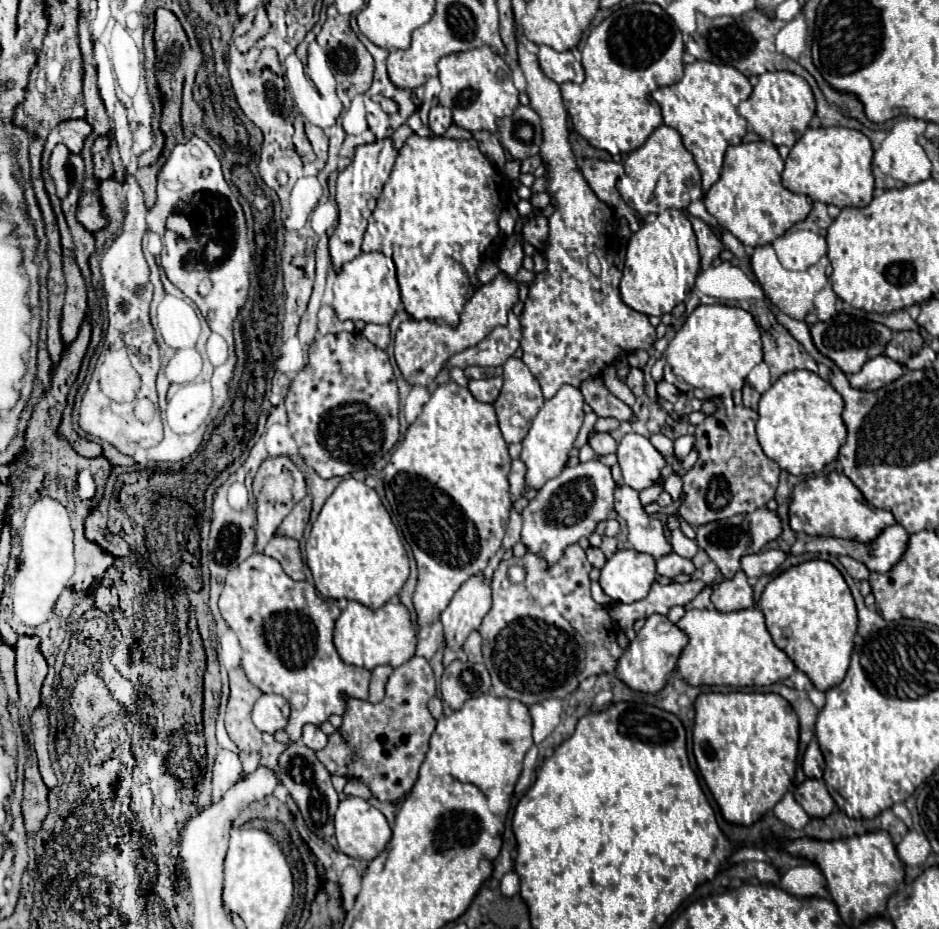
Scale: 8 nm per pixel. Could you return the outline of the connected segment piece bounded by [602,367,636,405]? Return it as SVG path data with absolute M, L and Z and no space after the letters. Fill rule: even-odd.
M606 367L604 373L602 373L602 379L604 379L604 387L614 395L618 397L620 401L624 401L626 405L634 405L634 395L632 391L626 387L626 383L622 383L618 377L616 377L616 369L614 367Z

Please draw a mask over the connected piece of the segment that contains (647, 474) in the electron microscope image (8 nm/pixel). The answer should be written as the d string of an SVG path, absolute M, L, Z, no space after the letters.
M628 433L618 443L618 465L622 469L624 483L636 491L654 485L660 477L666 459L652 447L652 443L638 435Z

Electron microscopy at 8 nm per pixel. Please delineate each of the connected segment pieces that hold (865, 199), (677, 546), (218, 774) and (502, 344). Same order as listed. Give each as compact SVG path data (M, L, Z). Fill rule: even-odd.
M846 127L808 129L792 147L782 171L782 185L794 193L802 193L814 201L832 203L836 207L866 207L874 193L872 175L872 143L870 139Z
M670 513L668 515L668 529L670 529L670 545L672 545L672 551L678 553L680 557L686 557L686 559L692 559L698 551L698 545L696 541L690 541L682 529L680 529L680 517L678 513Z
M222 749L214 763L214 795L212 795L212 799L218 801L224 795L224 791L236 783L240 773L242 773L240 755Z
M510 311L508 313L508 323L504 327L496 327L488 337L484 337L478 345L468 347L454 357L446 365L454 365L464 369L466 365L504 365L508 357L514 355L514 351L520 347L522 339L522 329L518 317Z

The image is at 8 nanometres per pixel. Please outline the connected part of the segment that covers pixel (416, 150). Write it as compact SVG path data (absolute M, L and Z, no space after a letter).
M410 135L406 139L406 143L400 149L398 159L394 163L390 179L386 181L386 185L382 189L382 195L378 197L378 205L376 205L376 209L372 213L372 219L368 221L368 229L364 233L362 251L364 253L379 251L394 259L394 265L396 265L396 271L398 271L398 285L400 285L400 293L402 293L402 303L404 303L404 309L408 311L408 315L412 319L416 319L416 321L424 321L424 319L428 319L428 321L444 321L450 327L460 325L460 315L464 311L464 305L466 305L468 297L472 297L472 293L476 293L476 289L480 287L476 271L478 271L478 267L482 263L484 251L498 237L498 215L500 215L500 211L504 207L504 193L506 193L506 183L504 183L502 175L480 153L478 143L474 139L470 139L470 141L464 141L464 139L458 141L458 139L446 139L446 137L430 139L430 137L420 137L420 135Z

